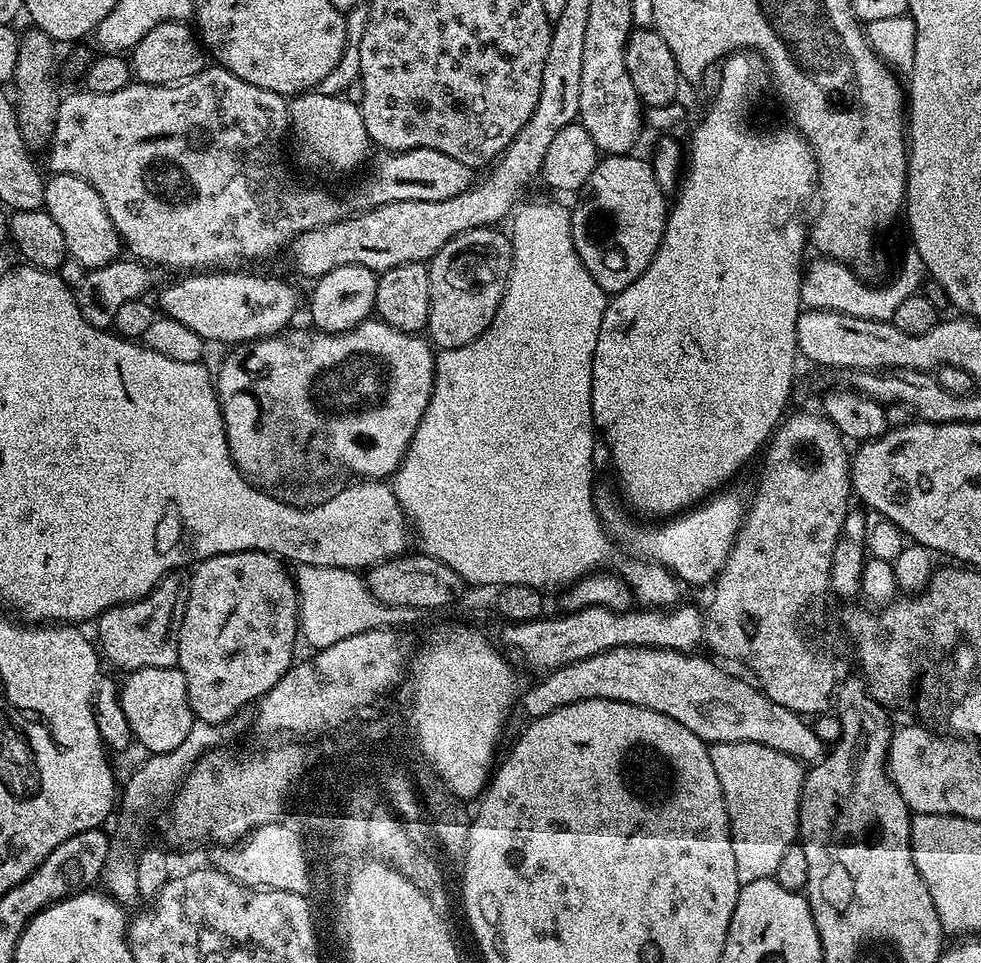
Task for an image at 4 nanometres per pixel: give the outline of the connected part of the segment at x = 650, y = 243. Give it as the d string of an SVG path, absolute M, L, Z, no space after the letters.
M636 154L605 155L580 189L580 201L577 202L576 208L571 209L572 241L578 250L578 258L582 258L586 270L590 270L594 282L598 282L604 292L615 294L622 291L644 273L646 266L650 266L662 242L664 227L668 221L670 204L669 201L664 201L664 198L666 192L655 181L651 163L647 159L639 160Z

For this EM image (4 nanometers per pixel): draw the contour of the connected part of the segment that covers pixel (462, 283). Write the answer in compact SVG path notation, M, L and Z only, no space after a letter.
M496 226L466 230L466 234L458 234L450 242L446 242L446 246L442 246L442 250L438 250L438 254L428 264L430 314L426 332L437 349L466 346L490 326L504 297L508 275L512 269L512 241L505 233L503 236L500 230Z

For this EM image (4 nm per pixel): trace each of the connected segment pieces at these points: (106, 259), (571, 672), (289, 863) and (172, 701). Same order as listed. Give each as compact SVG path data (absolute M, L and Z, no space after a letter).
M58 172L47 177L44 186L43 207L58 222L62 230L62 238L66 238L68 255L77 260L84 270L104 267L117 259L122 252L122 241L116 233L114 222L98 190L77 176L68 172Z
M619 647L596 653L549 671L543 677L545 680L524 692L528 707L523 711L535 718L583 700L630 702L666 714L666 718L674 718L674 722L682 722L686 730L712 744L754 742L785 752L801 762L821 759L820 739L801 713L778 706L778 702L761 692L755 683L747 684L736 676L727 676L698 655L657 647Z
M284 823L264 824L235 846L217 847L214 851L213 865L248 887L280 889L307 895L310 892L312 872L304 870L301 844L298 844L302 836L295 827L292 829Z
M139 668L123 677L118 705L125 714L135 743L141 744L148 754L172 751L181 745L190 732L194 719L188 701L186 678L175 668Z

